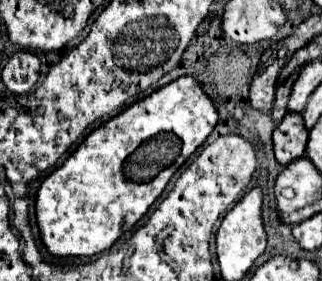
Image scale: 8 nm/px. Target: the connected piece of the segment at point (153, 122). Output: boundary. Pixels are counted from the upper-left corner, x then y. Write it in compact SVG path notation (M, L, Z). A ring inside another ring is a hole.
M179 77L97 127L39 187L35 203L37 225L47 251L55 257L75 257L109 249L149 211L173 173L205 143L217 121L219 115L213 111L213 101L201 83L195 77Z

